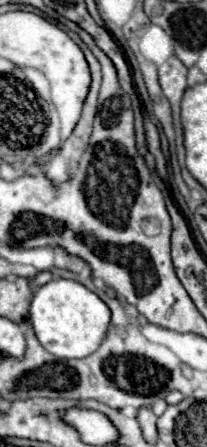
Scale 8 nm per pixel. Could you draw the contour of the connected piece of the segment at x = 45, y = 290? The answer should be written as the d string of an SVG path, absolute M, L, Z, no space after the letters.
M58 278L34 290L28 318L38 342L50 354L68 360L86 358L100 346L110 324L110 310L94 292L90 292L80 282Z

